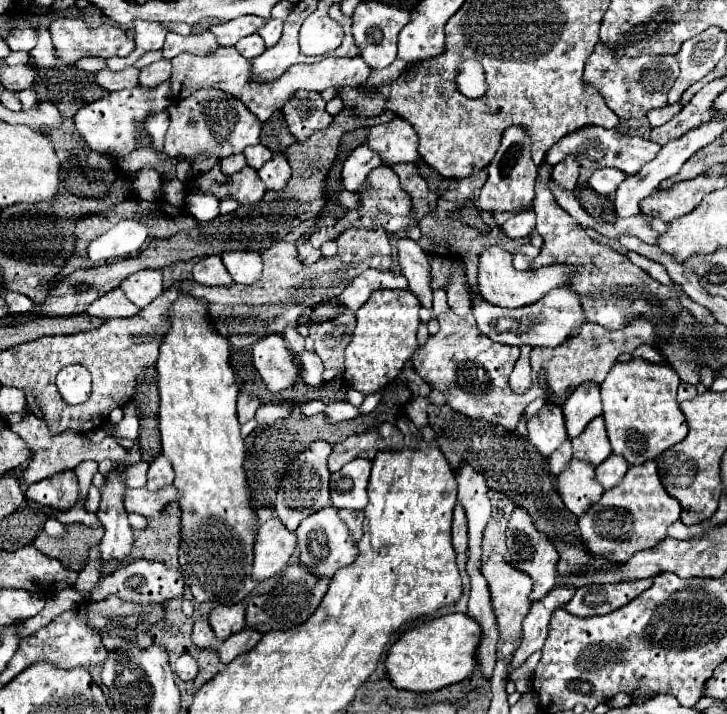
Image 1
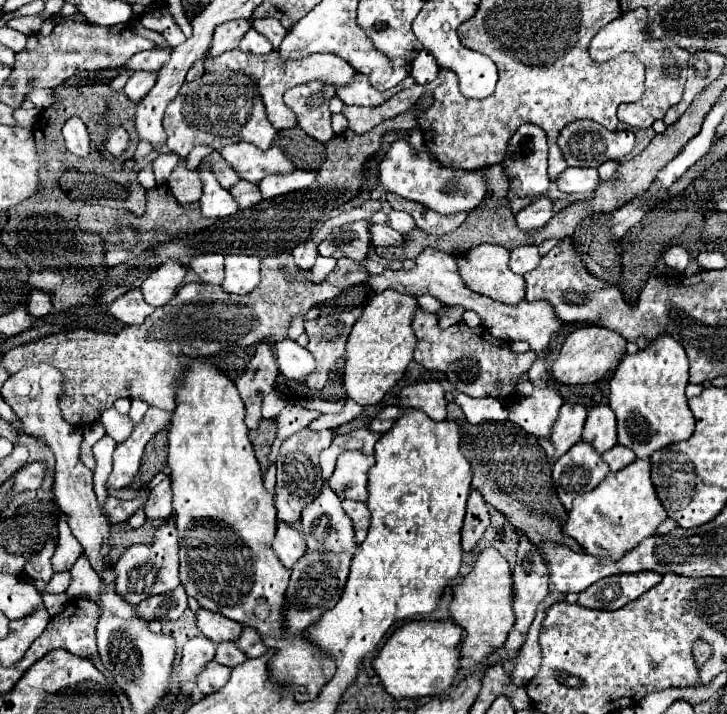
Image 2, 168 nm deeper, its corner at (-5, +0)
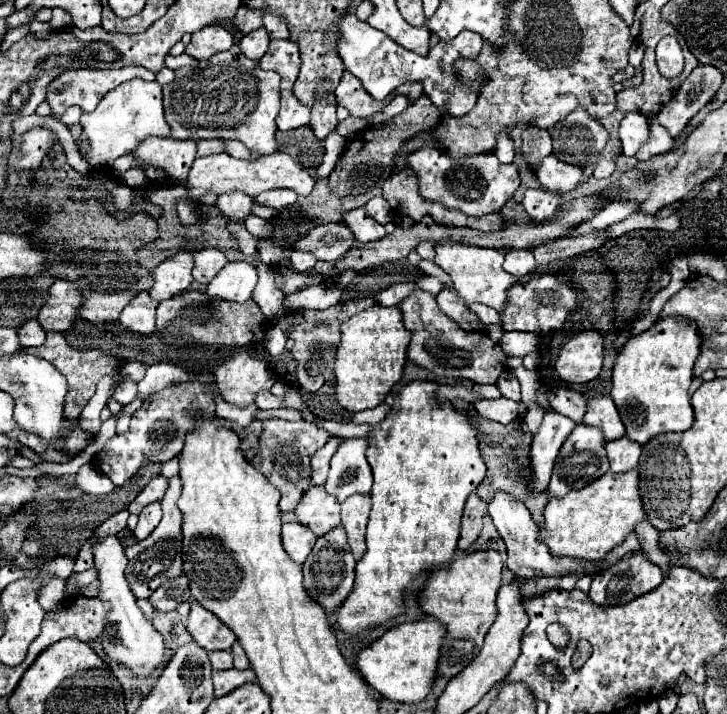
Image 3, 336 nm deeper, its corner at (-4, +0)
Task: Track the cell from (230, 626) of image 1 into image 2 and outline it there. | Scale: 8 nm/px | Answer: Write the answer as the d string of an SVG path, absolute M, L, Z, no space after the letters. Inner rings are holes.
M198 610L198 628L204 636L208 636L212 642L226 642L226 640L238 640L242 632L242 624L234 622L222 614L210 612L210 610Z

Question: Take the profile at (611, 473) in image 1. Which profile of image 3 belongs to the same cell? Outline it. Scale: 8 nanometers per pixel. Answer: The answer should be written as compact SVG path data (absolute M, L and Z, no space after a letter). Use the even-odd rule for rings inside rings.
M627 436L619 440L607 442L607 456L611 462L611 472L627 472L637 468L639 456L641 456L641 446Z

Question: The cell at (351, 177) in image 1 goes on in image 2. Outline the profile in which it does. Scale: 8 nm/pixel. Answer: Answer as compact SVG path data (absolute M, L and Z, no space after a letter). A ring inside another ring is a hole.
M404 140L392 142L386 150L384 158L378 164L378 184L384 192L394 192L406 200L420 202L440 214L454 214L454 212L468 212L476 208L482 198L486 196L486 186L482 178L482 170L458 170L442 166L432 158L432 154L424 148L420 154L414 154Z

